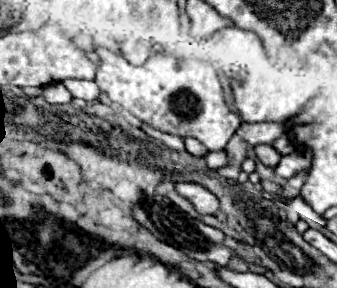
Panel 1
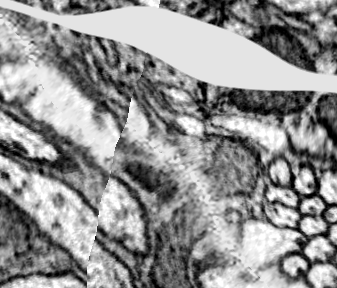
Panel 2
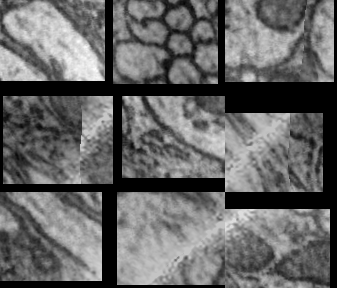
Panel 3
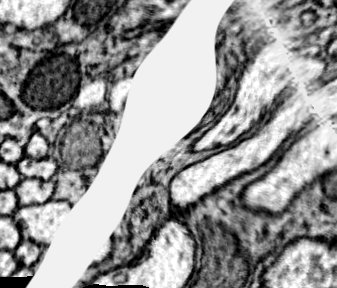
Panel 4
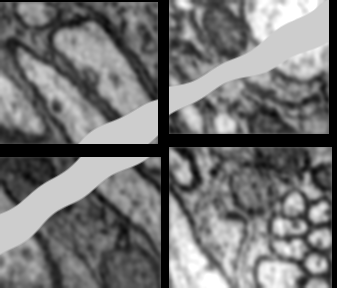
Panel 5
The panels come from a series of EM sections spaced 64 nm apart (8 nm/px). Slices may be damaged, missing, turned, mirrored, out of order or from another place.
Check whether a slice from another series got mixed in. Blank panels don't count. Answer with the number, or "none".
1

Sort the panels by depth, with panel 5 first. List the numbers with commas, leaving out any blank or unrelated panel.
5, 3, 4, 2

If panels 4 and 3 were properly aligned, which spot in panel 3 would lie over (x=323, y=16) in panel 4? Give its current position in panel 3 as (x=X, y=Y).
(x=136, y=158)

